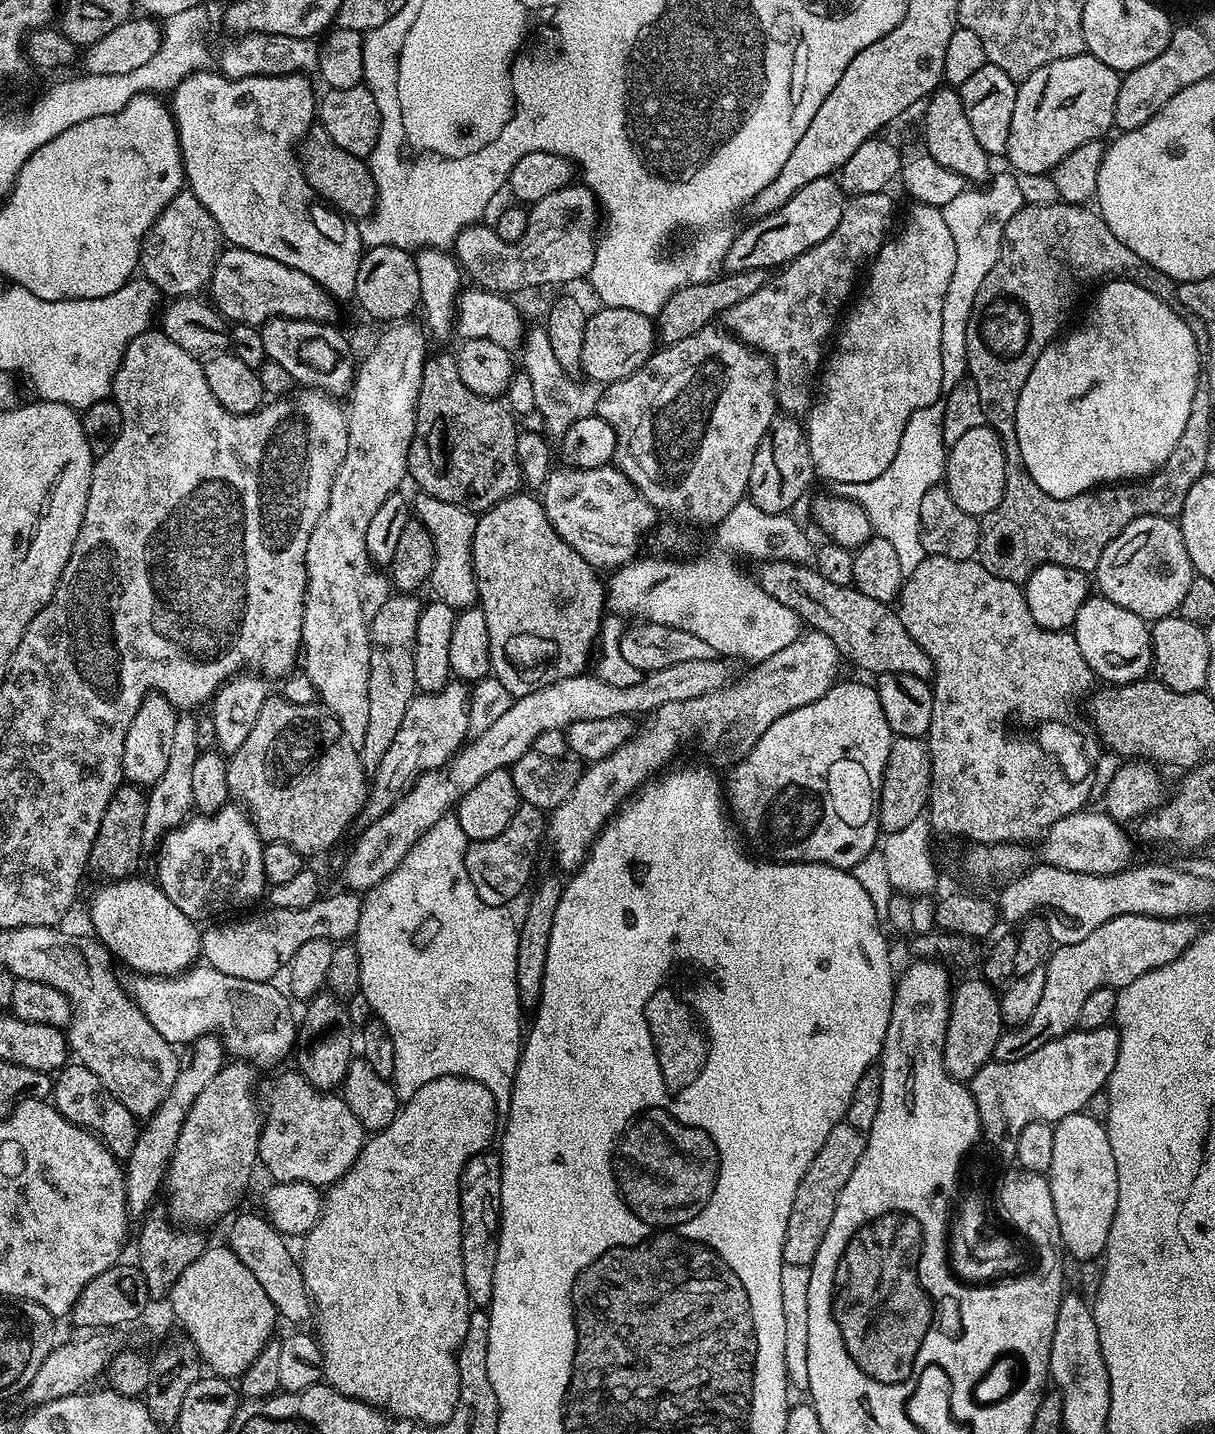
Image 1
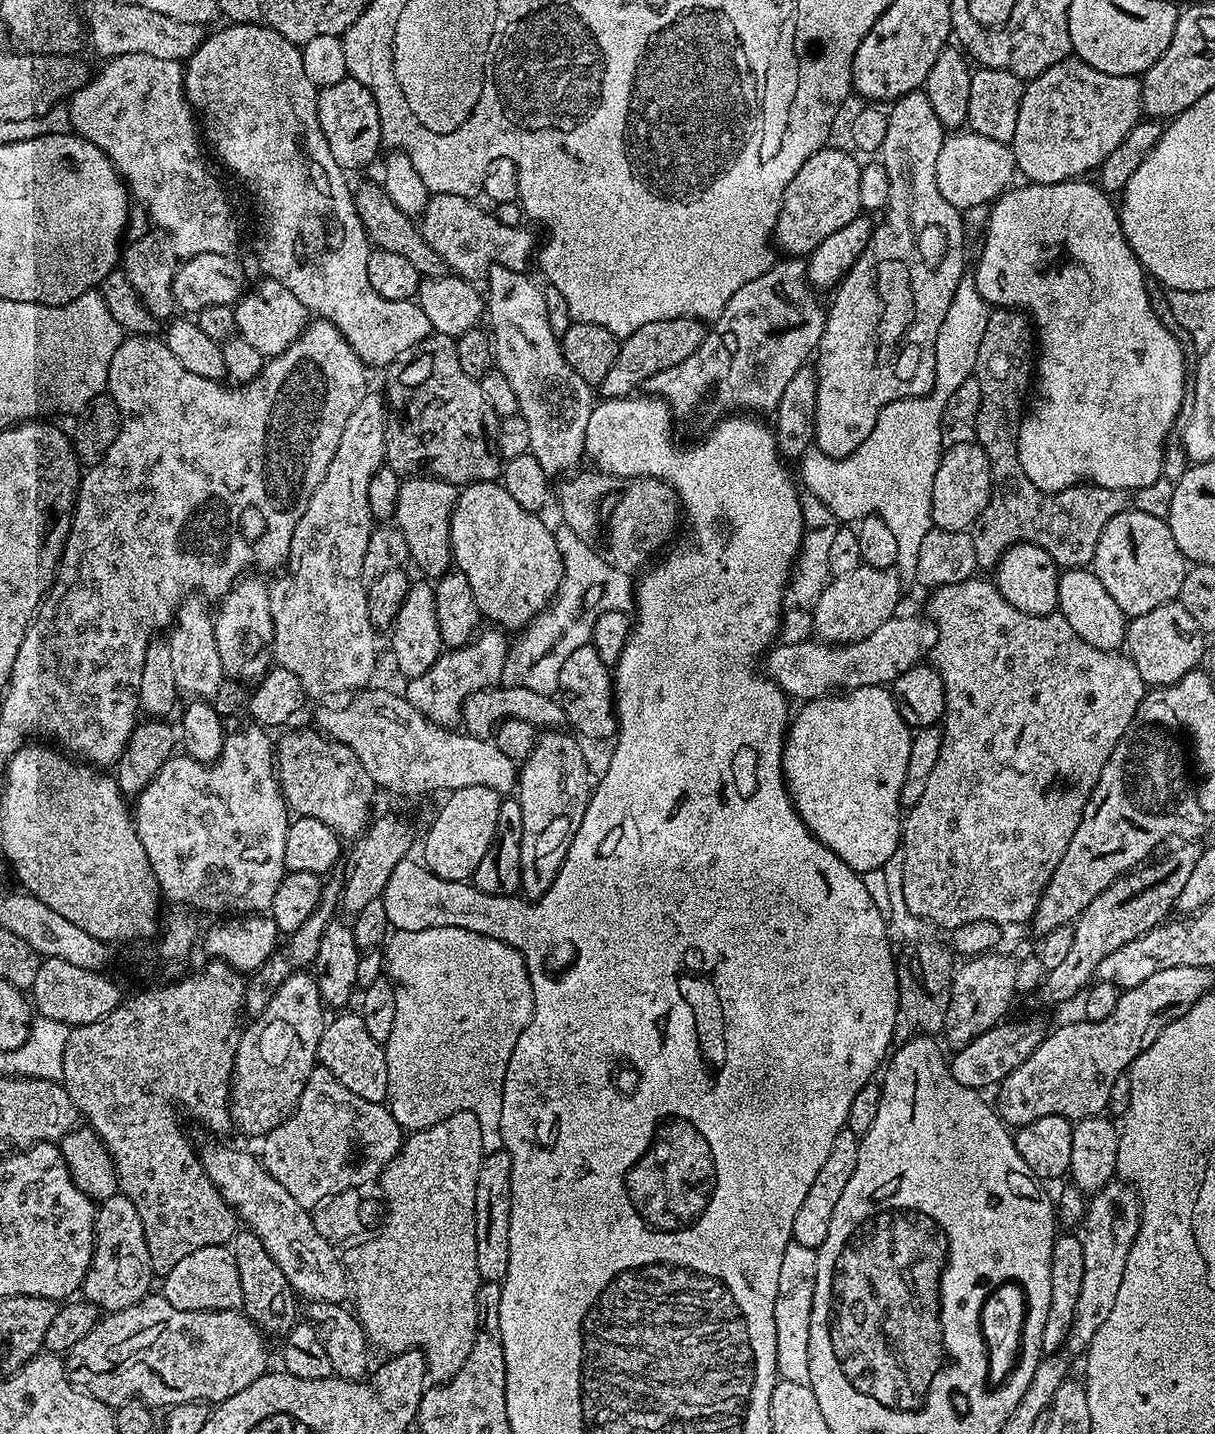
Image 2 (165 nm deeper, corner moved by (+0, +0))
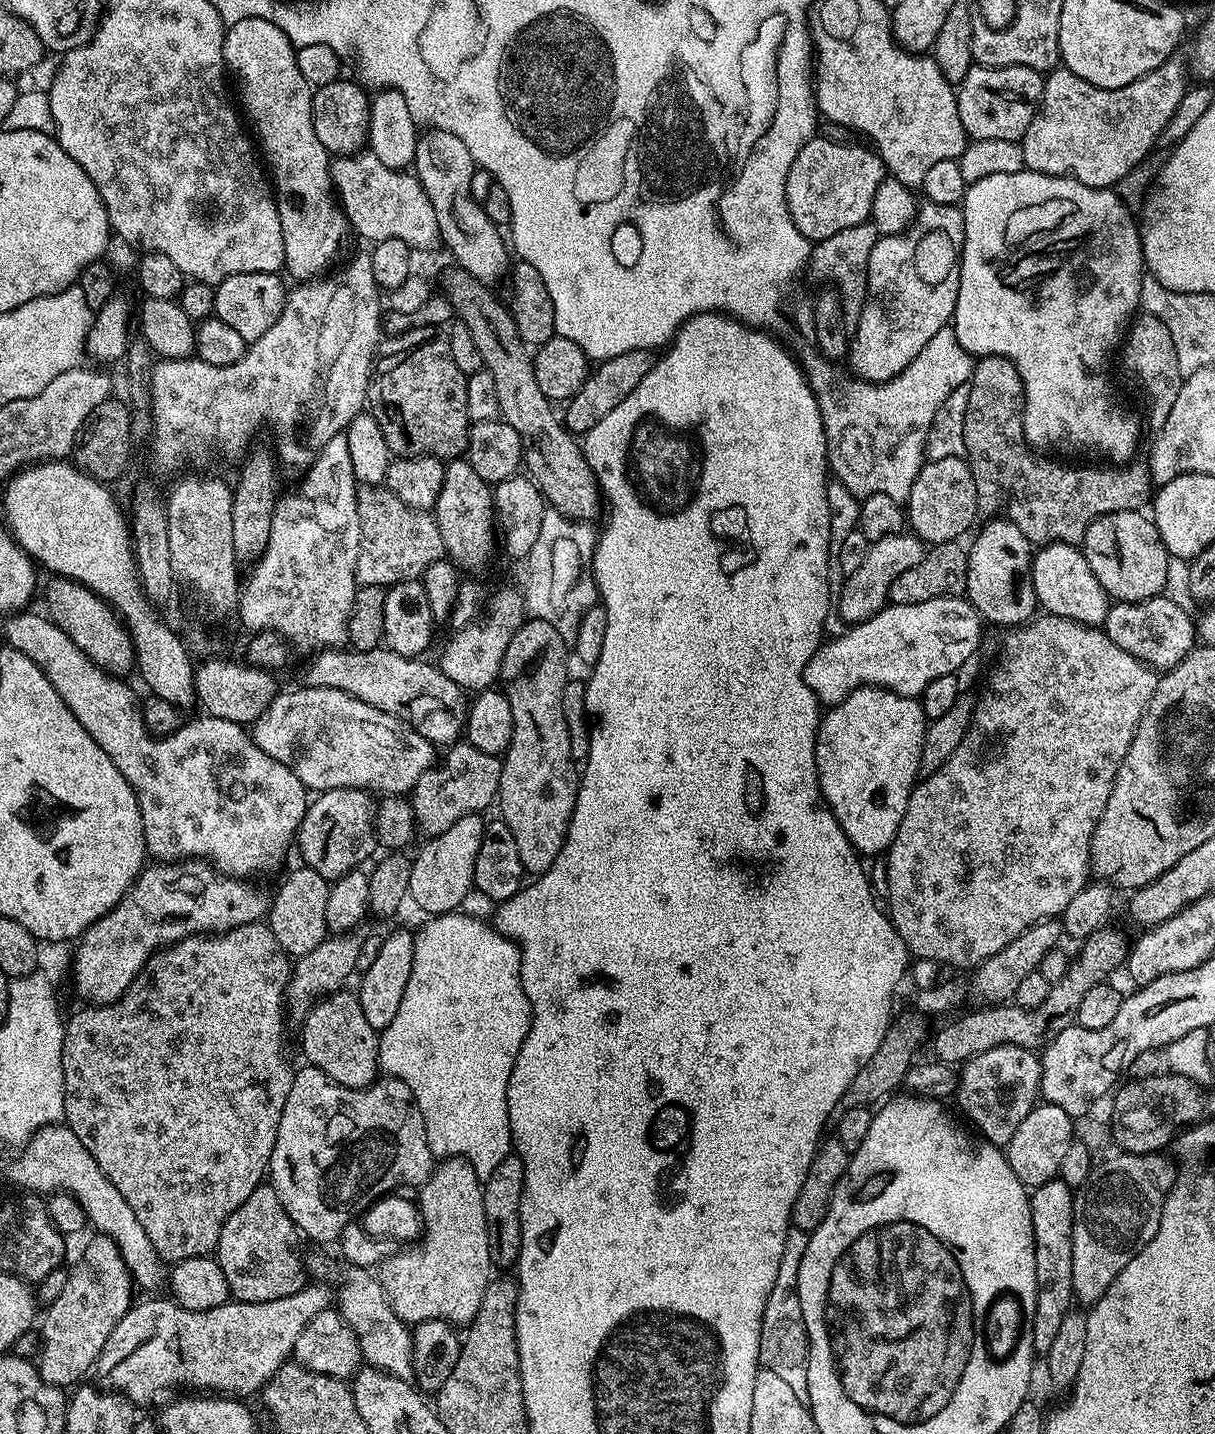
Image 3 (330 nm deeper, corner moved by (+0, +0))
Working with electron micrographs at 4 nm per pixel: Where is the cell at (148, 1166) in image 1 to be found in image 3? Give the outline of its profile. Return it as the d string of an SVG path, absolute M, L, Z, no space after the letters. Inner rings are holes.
M96 1234L93 1237L80 1261L71 1265L70 1278L62 1294L47 1305L45 1312L48 1313L42 1316L42 1347L38 1353L40 1377L61 1390L79 1385L87 1377L84 1375L93 1371L102 1346L106 1346L106 1338L110 1338L114 1326L118 1326L134 1303L132 1275L126 1262L122 1262L118 1246L109 1236Z

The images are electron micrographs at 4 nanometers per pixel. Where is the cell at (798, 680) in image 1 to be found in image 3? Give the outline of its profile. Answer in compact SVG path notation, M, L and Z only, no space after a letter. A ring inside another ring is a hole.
M905 530L898 534L890 534L890 538L878 538L872 541L870 551L866 553L866 559L854 574L850 574L843 581L844 589L838 592L838 608L840 604L840 616L849 620L849 625L862 623L878 614L889 603L888 595L890 586L905 570L910 570L922 562L926 551L926 545L919 536Z

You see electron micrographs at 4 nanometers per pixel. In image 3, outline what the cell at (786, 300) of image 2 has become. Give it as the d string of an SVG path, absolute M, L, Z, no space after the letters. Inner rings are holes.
M871 222L858 226L846 226L846 230L838 230L838 234L830 234L830 238L815 241L810 272L820 280L826 280L831 287L840 293L840 301L844 304L844 312L849 321L859 320L864 303L868 301L868 267L870 252L880 241L881 234Z

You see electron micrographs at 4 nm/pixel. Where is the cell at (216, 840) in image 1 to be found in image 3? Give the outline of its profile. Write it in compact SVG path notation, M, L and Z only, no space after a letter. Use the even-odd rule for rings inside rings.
M21 610L3 617L3 643L9 648L26 654L26 658L30 658L44 671L44 676L50 678L54 690L58 690L58 694L62 700L66 702L66 706L70 706L74 718L78 718L78 722L82 722L82 726L86 726L86 734L90 734L90 738L94 738L98 742L98 746L102 746L102 750L106 750L106 754L110 754L110 762L114 762L114 766L118 766L118 770L122 770L122 778L126 778L126 782L130 782L130 786L138 798L138 806L142 814L144 847L147 855L160 862L179 862L193 858L203 860L215 866L219 871L237 878L256 878L252 876L260 876L263 872L274 871L283 860L284 855L287 854L288 847L290 849L293 847L296 832L300 829L300 823L310 803L309 789L304 787L304 783L300 781L298 774L294 774L294 770L290 770L290 766L282 766L282 762L278 762L278 758L270 758L270 754L266 754L266 750L262 750L257 746L254 741L252 741L251 731L249 731L245 725L223 721L222 718L204 714L201 715L201 720L189 719L179 730L171 732L169 736L150 734L146 722L144 721L142 696L139 696L139 694L124 681L127 679L110 673L105 670L105 668L98 667L96 663L82 651L79 643L71 640L47 615L41 614L41 616L39 616L38 613L32 611L33 610Z

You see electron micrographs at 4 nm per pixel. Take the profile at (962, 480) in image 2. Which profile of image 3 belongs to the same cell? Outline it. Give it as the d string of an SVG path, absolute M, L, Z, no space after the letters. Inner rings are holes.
M964 456L928 460L920 467L914 486L906 501L906 524L925 545L945 544L951 540L959 541L960 535L978 517L976 491L972 471Z

